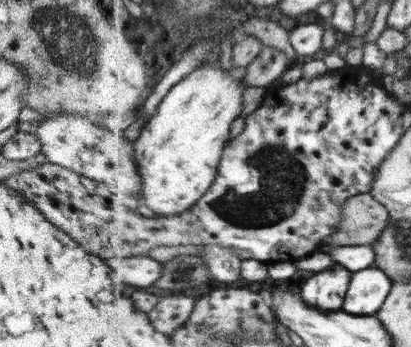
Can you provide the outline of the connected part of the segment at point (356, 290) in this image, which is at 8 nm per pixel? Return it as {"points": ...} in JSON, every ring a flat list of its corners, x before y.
{"points":[[375,266,354,273,343,310,360,316,376,314,392,290,392,279]]}

